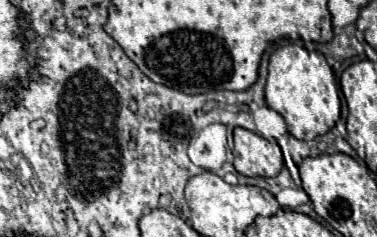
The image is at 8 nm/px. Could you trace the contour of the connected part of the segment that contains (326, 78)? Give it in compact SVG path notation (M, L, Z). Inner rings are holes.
M286 44L270 56L266 104L284 116L286 126L298 140L314 140L326 134L340 120L340 96L332 68L324 54L310 52L304 46Z

